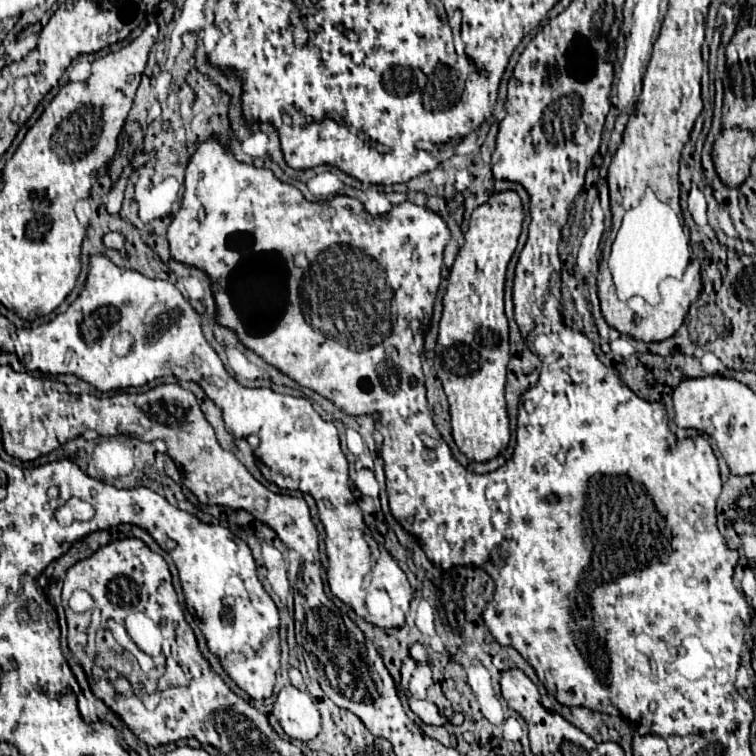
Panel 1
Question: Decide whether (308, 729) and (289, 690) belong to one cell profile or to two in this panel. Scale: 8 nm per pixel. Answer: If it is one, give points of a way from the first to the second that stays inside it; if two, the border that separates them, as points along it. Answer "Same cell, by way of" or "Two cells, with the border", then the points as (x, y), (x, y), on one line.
Same cell, by way of (295, 710)

